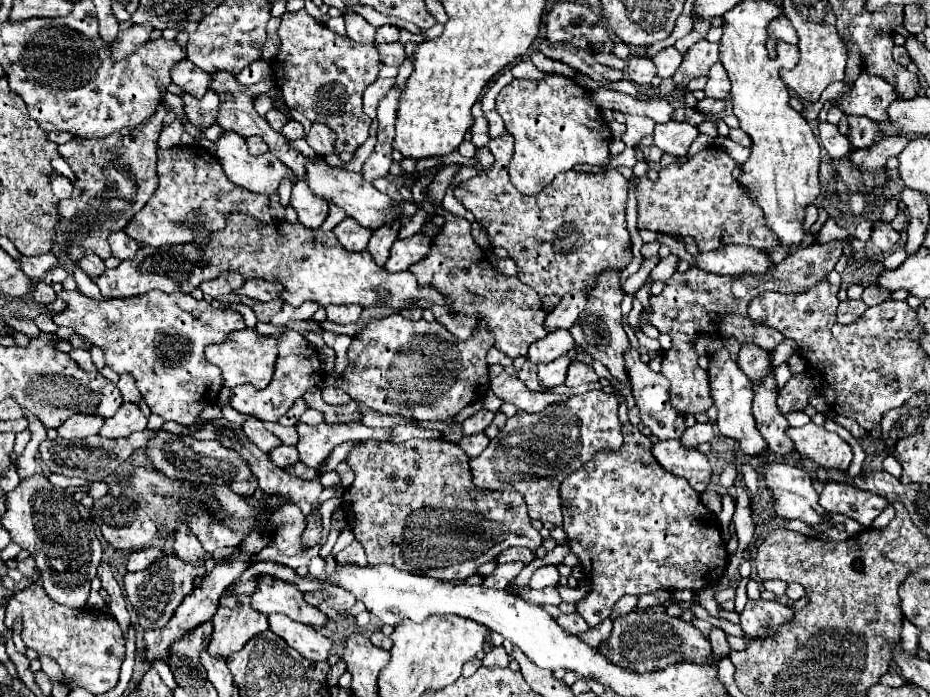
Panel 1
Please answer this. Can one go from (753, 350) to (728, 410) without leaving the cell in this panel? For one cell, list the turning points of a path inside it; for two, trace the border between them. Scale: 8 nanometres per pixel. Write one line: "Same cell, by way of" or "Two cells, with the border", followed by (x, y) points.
Two cells, with the border (738, 362), (739, 368), (741, 368), (741, 370), (750, 378), (750, 381), (752, 381)

